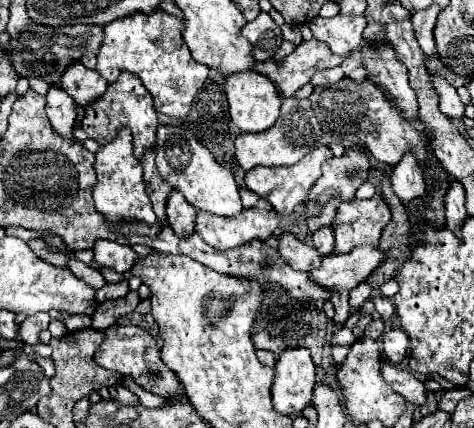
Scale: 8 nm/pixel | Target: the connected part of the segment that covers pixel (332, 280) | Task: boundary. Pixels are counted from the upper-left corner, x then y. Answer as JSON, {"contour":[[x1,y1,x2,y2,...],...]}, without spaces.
{"contour":[[363,245,347,255,325,255,321,267,313,269,309,277,313,283,329,289,335,305,335,323,345,323,349,317,349,291,357,287,365,277,385,259,385,253,377,247]]}

